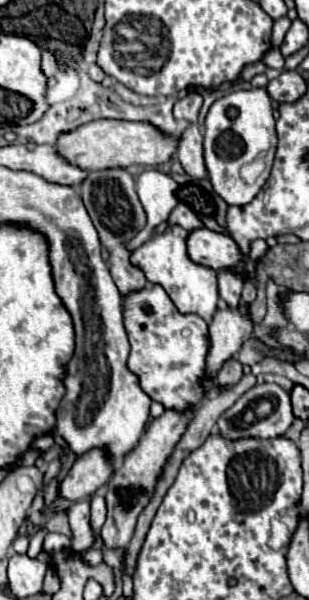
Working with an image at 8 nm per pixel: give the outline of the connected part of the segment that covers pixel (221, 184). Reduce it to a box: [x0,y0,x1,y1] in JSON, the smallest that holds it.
[203,88,277,206]

